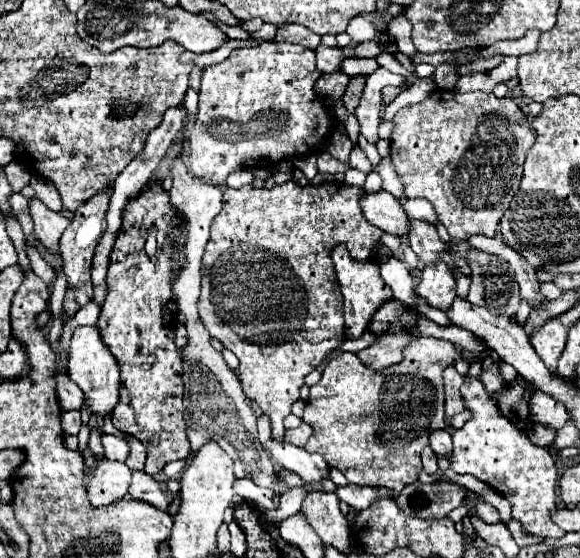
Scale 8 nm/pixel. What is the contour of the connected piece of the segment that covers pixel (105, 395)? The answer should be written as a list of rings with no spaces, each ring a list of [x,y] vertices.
[[[77,326],[71,340],[69,350],[69,378],[85,392],[85,398],[93,410],[93,414],[105,416],[111,412],[119,400],[119,364],[109,354],[109,348],[105,348],[105,342],[101,342],[101,332],[97,326]]]

